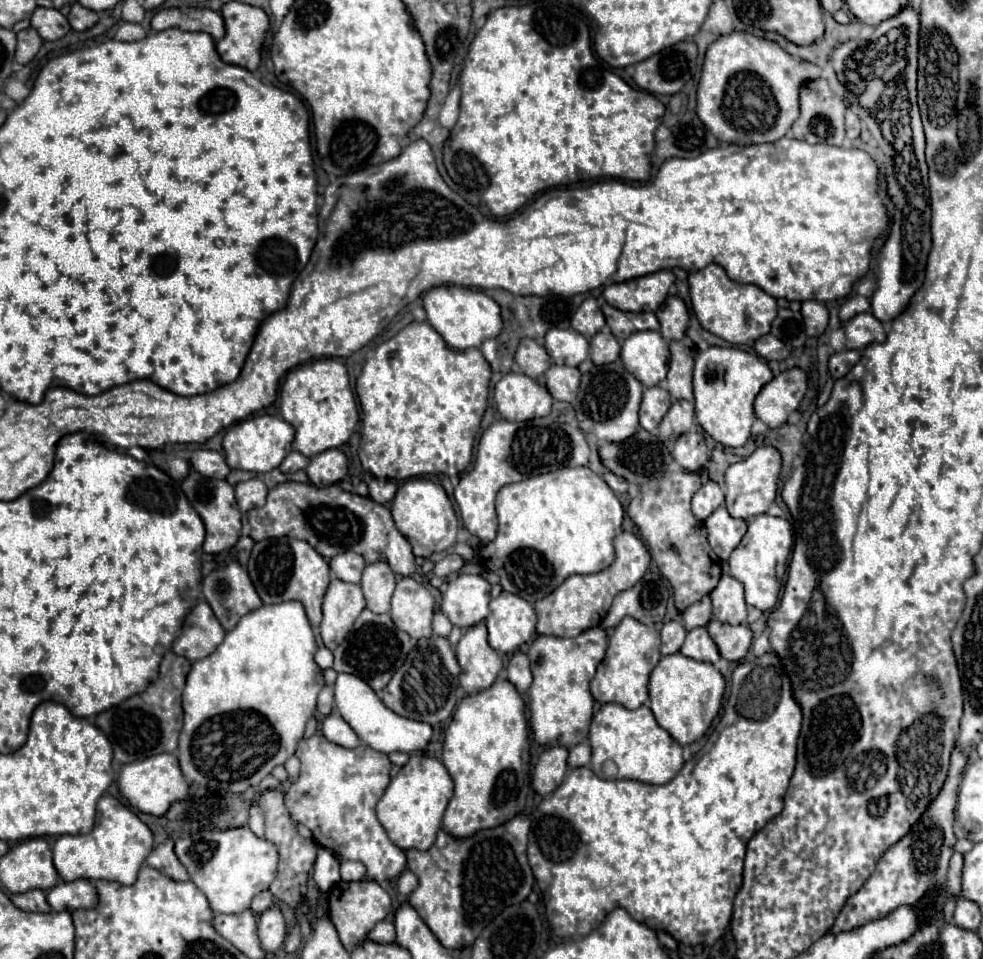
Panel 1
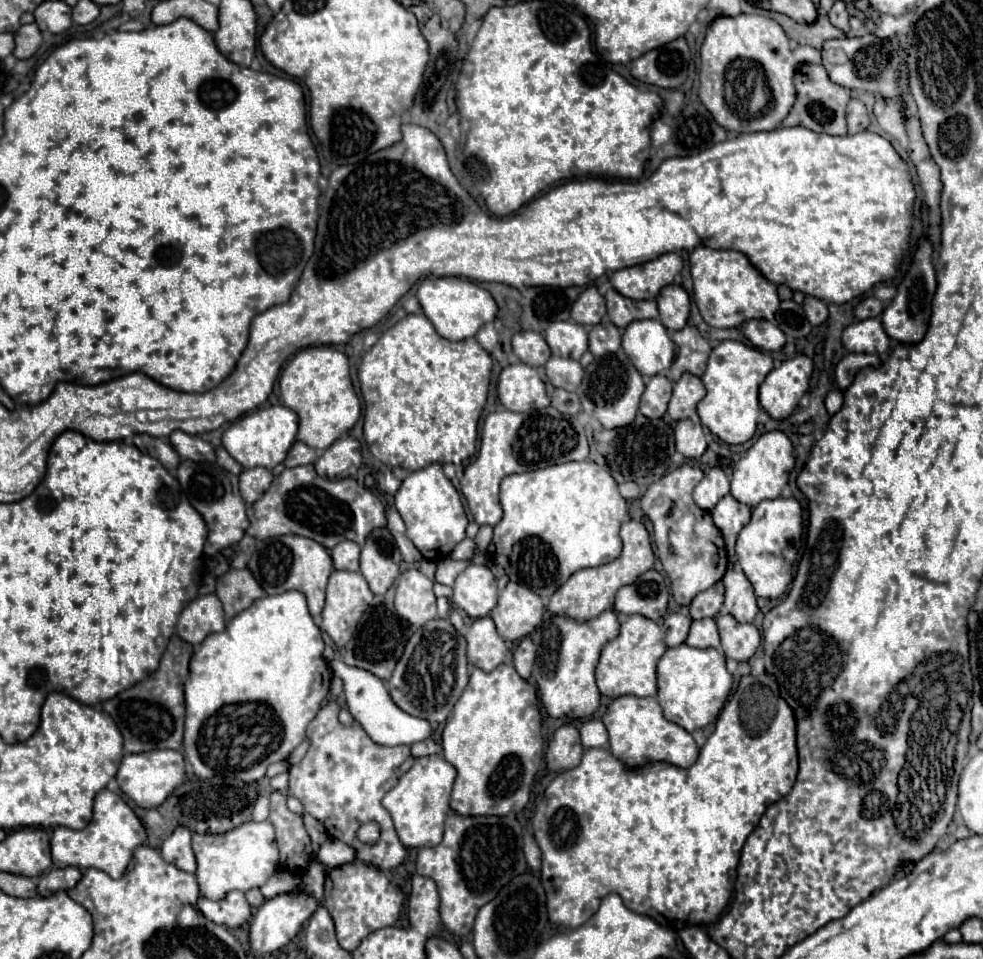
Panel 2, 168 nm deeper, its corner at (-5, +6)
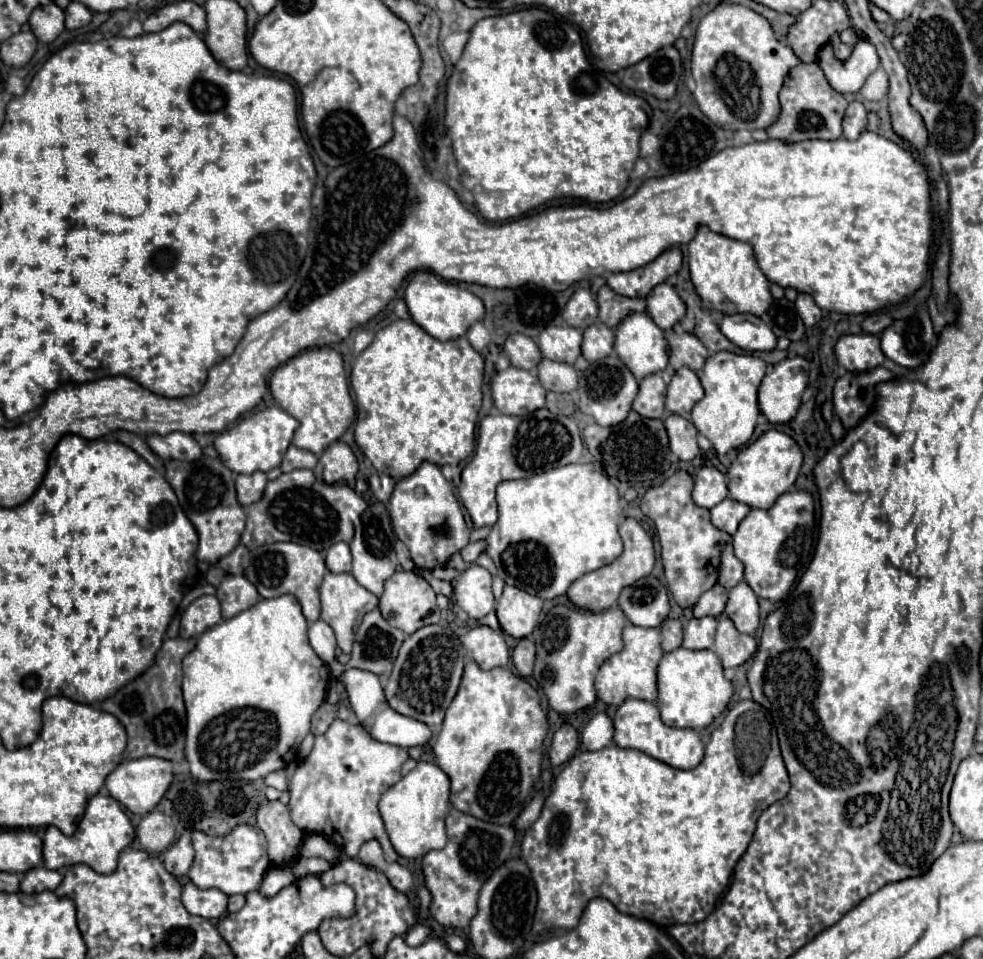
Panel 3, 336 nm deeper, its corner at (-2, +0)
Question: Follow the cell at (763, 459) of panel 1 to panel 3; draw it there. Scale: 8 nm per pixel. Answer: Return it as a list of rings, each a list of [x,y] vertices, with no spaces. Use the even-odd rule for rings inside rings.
[[[771,429],[763,433],[757,441],[753,441],[749,447],[745,447],[731,463],[727,471],[729,497],[749,507],[769,509],[777,501],[777,497],[795,483],[801,465],[803,465],[803,453],[797,441],[777,429]]]

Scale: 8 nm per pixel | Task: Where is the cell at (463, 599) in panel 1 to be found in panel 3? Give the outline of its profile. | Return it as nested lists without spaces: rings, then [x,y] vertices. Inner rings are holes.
[[[471,565],[457,579],[455,593],[457,605],[471,617],[481,619],[495,609],[495,597],[491,591],[491,573],[485,567]]]

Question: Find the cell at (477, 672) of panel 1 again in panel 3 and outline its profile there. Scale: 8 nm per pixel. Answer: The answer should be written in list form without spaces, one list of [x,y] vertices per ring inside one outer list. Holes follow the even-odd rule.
[[[479,625],[469,629],[461,637],[461,643],[481,669],[505,667],[509,663],[509,647],[505,643],[505,637],[491,627]]]

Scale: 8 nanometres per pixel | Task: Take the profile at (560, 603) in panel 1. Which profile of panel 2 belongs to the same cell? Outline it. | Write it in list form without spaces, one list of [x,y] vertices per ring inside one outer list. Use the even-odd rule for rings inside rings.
[[[626,521],[622,523],[622,531],[620,531],[624,549],[622,555],[618,559],[614,559],[612,563],[600,565],[600,567],[592,567],[592,569],[580,569],[576,571],[548,601],[548,611],[552,615],[566,615],[578,623],[592,619],[594,615],[600,615],[606,609],[612,609],[614,605],[614,595],[622,585],[634,583],[634,579],[638,579],[642,573],[646,573],[648,569],[652,569],[654,565],[654,553],[652,553],[652,545],[650,545],[650,535],[646,531],[646,527],[640,521]]]

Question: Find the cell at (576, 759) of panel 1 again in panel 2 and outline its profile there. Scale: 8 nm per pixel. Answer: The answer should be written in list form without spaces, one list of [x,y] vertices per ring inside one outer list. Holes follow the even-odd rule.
[[[590,719],[580,727],[580,737],[582,737],[582,747],[592,749],[592,747],[606,747],[608,745],[608,733],[606,727],[600,719]]]

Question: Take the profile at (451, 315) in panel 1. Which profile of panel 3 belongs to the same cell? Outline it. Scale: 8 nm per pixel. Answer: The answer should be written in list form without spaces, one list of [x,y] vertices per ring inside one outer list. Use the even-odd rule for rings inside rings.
[[[417,271],[407,287],[405,287],[405,295],[403,295],[409,315],[411,319],[423,327],[431,337],[439,339],[439,341],[449,341],[455,337],[461,337],[467,333],[467,329],[481,321],[485,315],[485,307],[483,301],[473,295],[471,291],[455,285],[455,283],[447,283],[447,281],[439,281],[433,273],[429,271]]]

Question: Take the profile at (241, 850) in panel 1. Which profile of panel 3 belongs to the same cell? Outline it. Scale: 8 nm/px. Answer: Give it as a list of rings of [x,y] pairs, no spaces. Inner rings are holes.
[[[239,825],[239,829],[233,829],[225,837],[211,837],[193,831],[193,849],[195,859],[189,871],[189,879],[201,889],[215,887],[225,895],[247,895],[249,891],[257,891],[269,867],[267,841],[257,825]]]

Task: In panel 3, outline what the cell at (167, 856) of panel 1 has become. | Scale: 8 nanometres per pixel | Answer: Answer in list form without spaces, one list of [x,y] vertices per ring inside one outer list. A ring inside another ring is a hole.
[[[185,831],[167,851],[165,851],[165,869],[175,875],[187,875],[191,863],[193,863],[193,847],[191,847],[191,833]]]

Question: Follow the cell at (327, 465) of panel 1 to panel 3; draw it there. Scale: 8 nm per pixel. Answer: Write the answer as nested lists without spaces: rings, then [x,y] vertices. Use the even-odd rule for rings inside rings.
[[[335,441],[331,443],[319,459],[323,463],[323,479],[325,483],[355,483],[357,475],[357,459],[349,445]]]

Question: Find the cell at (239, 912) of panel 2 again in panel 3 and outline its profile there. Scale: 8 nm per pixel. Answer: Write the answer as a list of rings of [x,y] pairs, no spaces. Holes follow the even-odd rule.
[[[195,883],[183,885],[181,901],[191,915],[205,919],[219,919],[227,913],[227,895],[219,889],[199,889]]]

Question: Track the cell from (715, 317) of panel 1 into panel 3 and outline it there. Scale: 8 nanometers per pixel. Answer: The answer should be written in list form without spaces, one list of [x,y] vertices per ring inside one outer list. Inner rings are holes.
[[[699,225],[697,235],[689,241],[689,269],[699,297],[703,301],[711,301],[719,313],[763,315],[773,301],[769,279],[757,267],[753,247],[749,243],[713,233],[705,225]]]

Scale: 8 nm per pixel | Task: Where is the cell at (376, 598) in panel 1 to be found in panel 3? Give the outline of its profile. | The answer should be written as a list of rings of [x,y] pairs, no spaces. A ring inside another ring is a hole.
[[[369,503],[361,517],[361,525],[355,529],[355,535],[349,543],[351,555],[353,555],[353,569],[351,575],[355,575],[357,583],[363,585],[367,591],[381,595],[383,583],[397,571],[397,557],[395,557],[395,533],[391,527],[391,517],[387,513],[387,507],[383,503]]]

